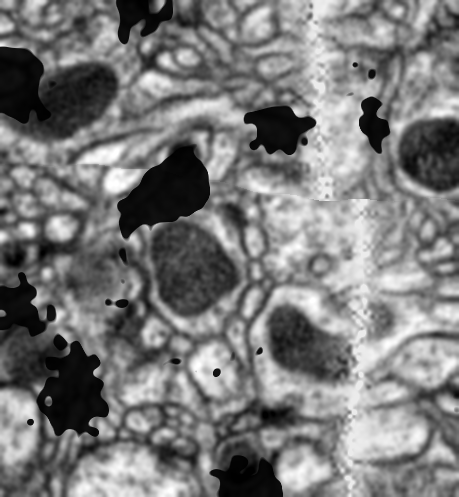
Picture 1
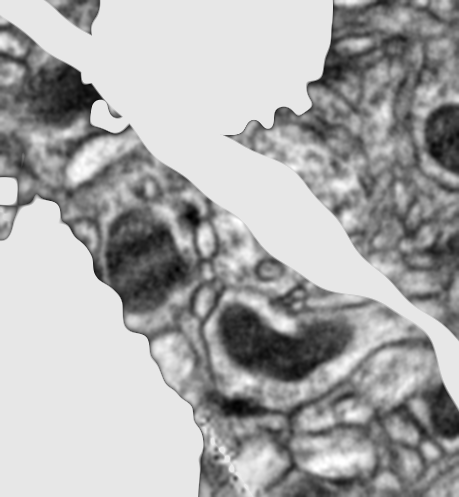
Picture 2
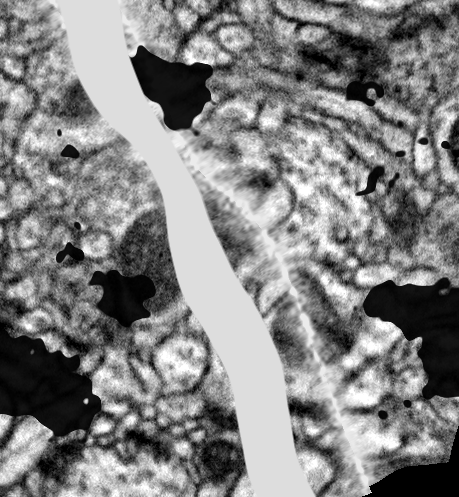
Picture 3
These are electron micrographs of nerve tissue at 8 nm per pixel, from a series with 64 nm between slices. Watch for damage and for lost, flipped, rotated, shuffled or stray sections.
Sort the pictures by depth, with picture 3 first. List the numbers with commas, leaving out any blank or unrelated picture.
3, 2, 1

